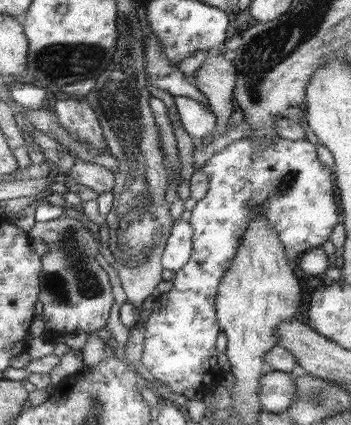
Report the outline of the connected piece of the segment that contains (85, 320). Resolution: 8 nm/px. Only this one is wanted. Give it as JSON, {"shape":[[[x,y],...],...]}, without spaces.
{"shape":[[[66,215],[47,222],[36,221],[28,235],[32,239],[47,242],[51,248],[50,252],[42,256],[44,269],[41,272],[43,291],[40,302],[43,304],[45,334],[52,331],[62,334],[104,329],[116,302],[112,294],[114,288],[110,284],[108,272],[94,259],[99,245],[84,221],[80,218],[68,218]]]}

